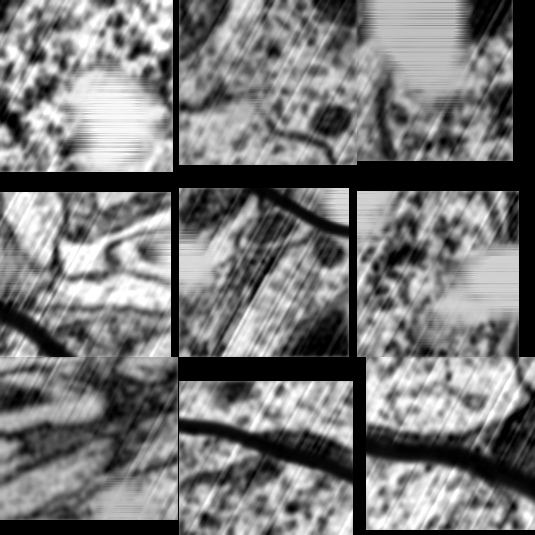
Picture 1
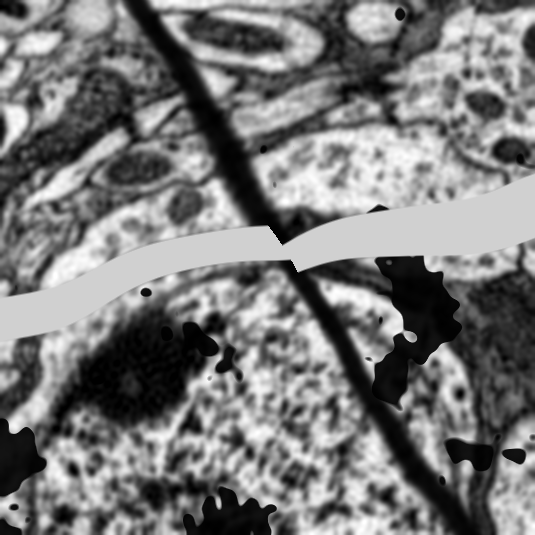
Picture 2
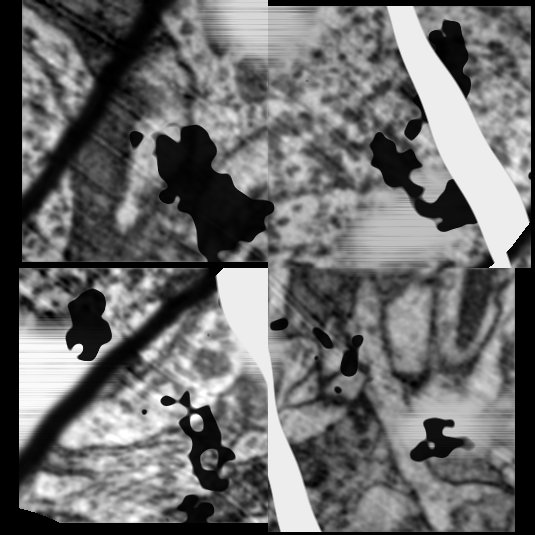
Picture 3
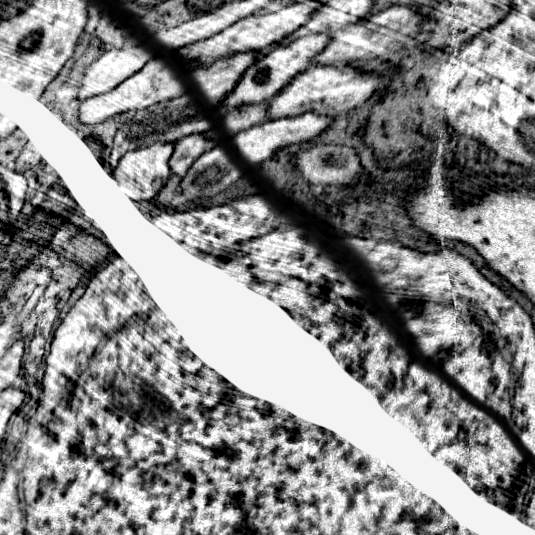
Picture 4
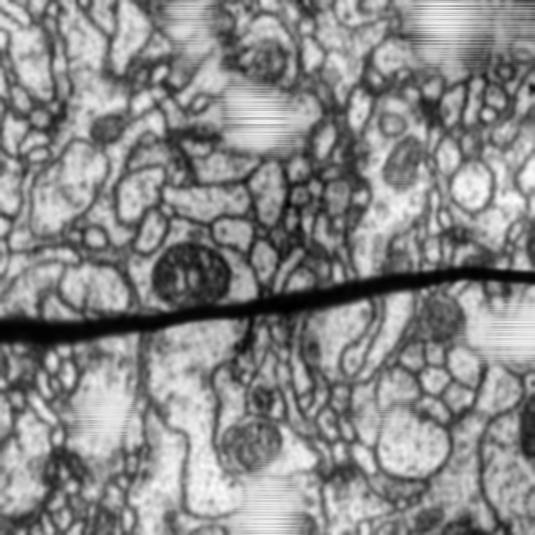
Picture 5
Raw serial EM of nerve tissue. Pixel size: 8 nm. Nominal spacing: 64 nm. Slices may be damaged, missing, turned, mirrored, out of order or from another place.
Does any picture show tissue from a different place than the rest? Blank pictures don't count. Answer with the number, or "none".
5

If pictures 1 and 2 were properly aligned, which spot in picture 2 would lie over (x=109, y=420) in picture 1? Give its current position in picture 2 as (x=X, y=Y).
(x=305, y=67)

